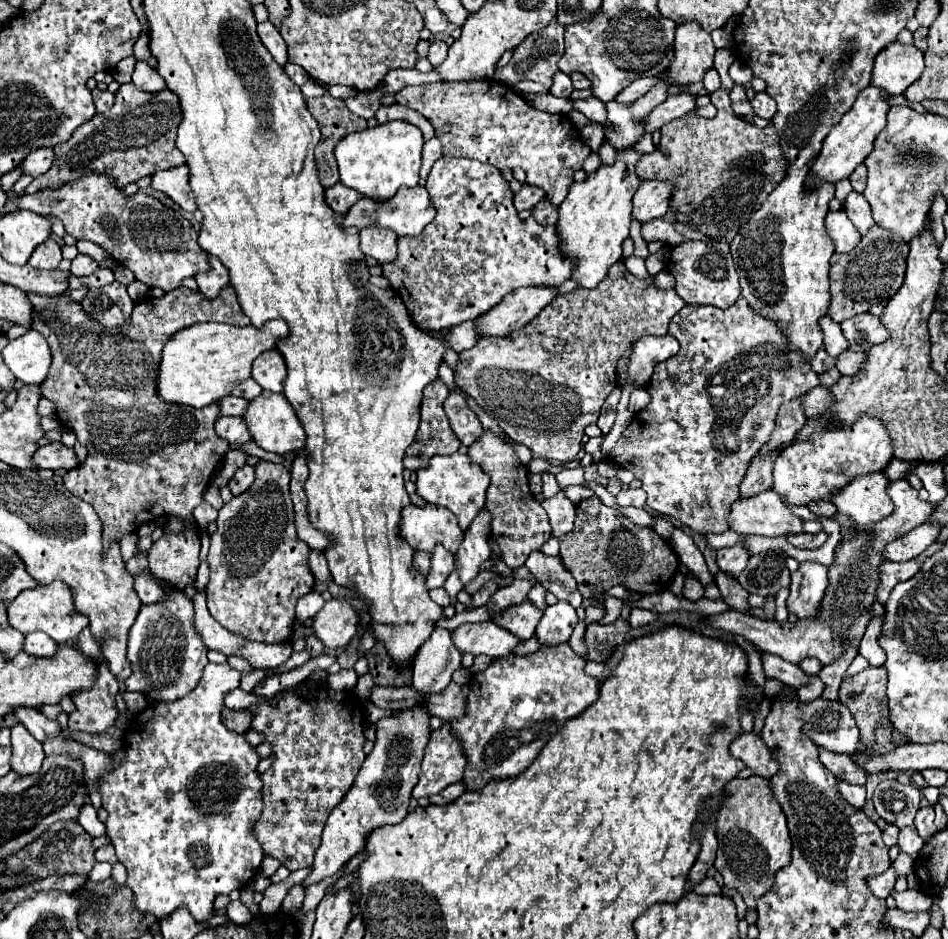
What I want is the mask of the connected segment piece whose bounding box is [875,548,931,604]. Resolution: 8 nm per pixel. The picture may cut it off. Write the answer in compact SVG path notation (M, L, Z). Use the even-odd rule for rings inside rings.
M927 548L923 554L919 554L917 558L909 560L909 562L903 562L903 564L901 562L883 562L881 572L879 572L879 586L877 586L877 592L875 592L875 600L885 604L893 586L903 582L903 580L909 580L921 568L923 560L929 558L929 556L931 556L931 552Z

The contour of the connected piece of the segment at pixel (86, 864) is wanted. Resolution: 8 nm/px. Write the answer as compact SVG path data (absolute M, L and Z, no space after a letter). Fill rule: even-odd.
M59 820L55 824L51 824L39 838L35 838L35 842L27 844L25 848L21 848L19 852L15 852L13 856L9 856L5 860L7 870L5 874L19 874L19 876L37 876L37 878L47 878L51 874L89 874L95 858L93 858L91 850L91 836L83 830L83 826L77 820Z

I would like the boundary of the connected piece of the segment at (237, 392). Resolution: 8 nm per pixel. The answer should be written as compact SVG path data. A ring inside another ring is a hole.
M247 378L247 380L243 380L239 386L235 386L233 396L241 396L241 398L245 398L245 400L251 400L251 398L259 396L261 390L263 390L263 388L261 388L253 378Z

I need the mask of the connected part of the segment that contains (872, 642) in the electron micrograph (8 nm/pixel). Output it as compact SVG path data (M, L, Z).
M877 618L875 622L871 622L867 626L867 632L865 636L861 638L861 644L859 644L859 654L871 664L871 666L883 666L885 664L885 652L883 648L877 644L877 638L881 634L881 624L883 624L883 618Z

